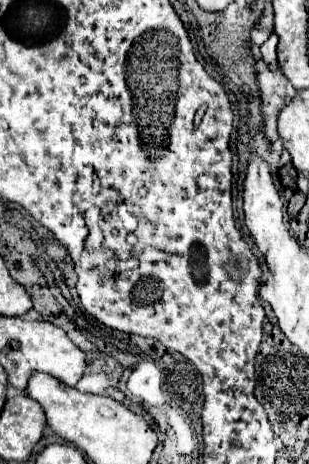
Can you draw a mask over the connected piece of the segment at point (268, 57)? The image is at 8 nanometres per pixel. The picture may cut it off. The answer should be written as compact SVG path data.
M270 35L268 41L260 47L260 53L262 53L262 61L268 65L270 71L276 71L278 69L278 59L276 59L276 45L278 45L278 37L276 35Z

